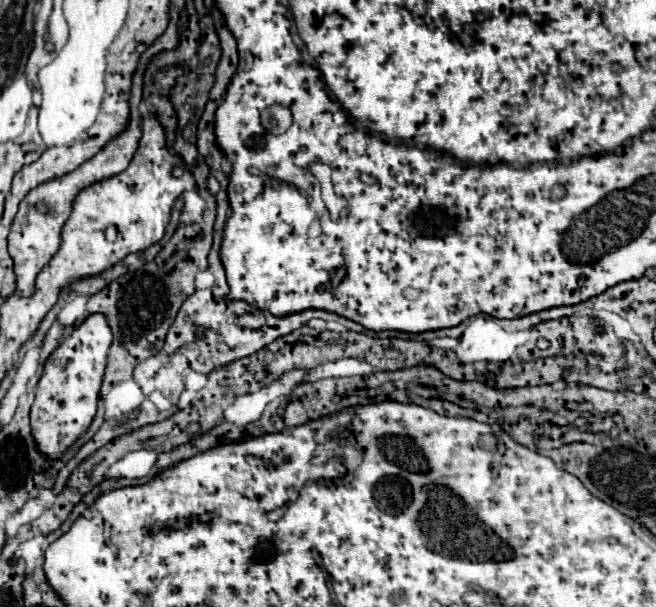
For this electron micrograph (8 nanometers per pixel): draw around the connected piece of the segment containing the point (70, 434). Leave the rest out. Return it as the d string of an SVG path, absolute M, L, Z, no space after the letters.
M92 314L78 328L74 328L48 358L42 378L36 386L30 424L38 450L50 460L60 460L70 444L76 442L92 424L110 344L112 332L106 318L102 314Z

